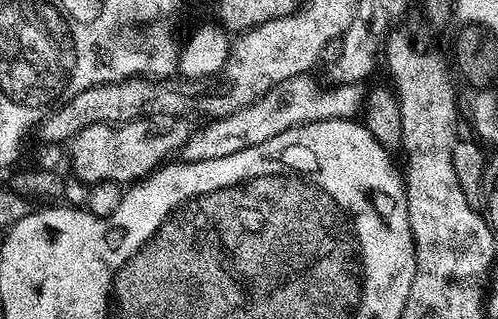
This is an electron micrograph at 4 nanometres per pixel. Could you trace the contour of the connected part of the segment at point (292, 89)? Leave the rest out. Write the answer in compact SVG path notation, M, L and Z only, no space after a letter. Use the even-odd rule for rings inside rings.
M313 74L287 78L255 102L236 108L225 116L210 119L202 132L194 131L181 148L180 159L185 162L203 162L211 158L227 158L227 154L239 154L239 150L259 146L259 142L267 142L267 138L275 138L275 134L283 134L283 130L291 130L296 124L351 120L362 111L363 88L360 83L337 82L329 87L333 88L324 88Z

